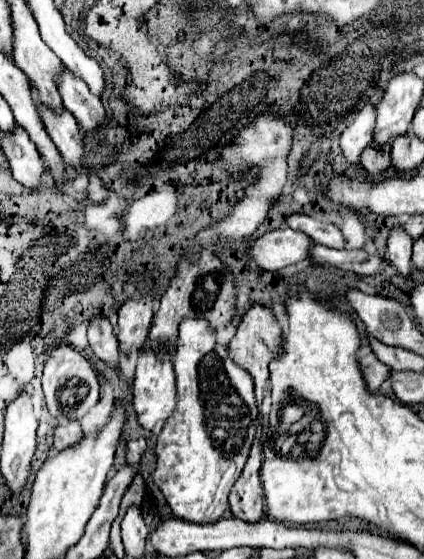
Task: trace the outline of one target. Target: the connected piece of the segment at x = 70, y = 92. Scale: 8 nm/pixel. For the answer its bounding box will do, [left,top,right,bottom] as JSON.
[57,69,105,133]

